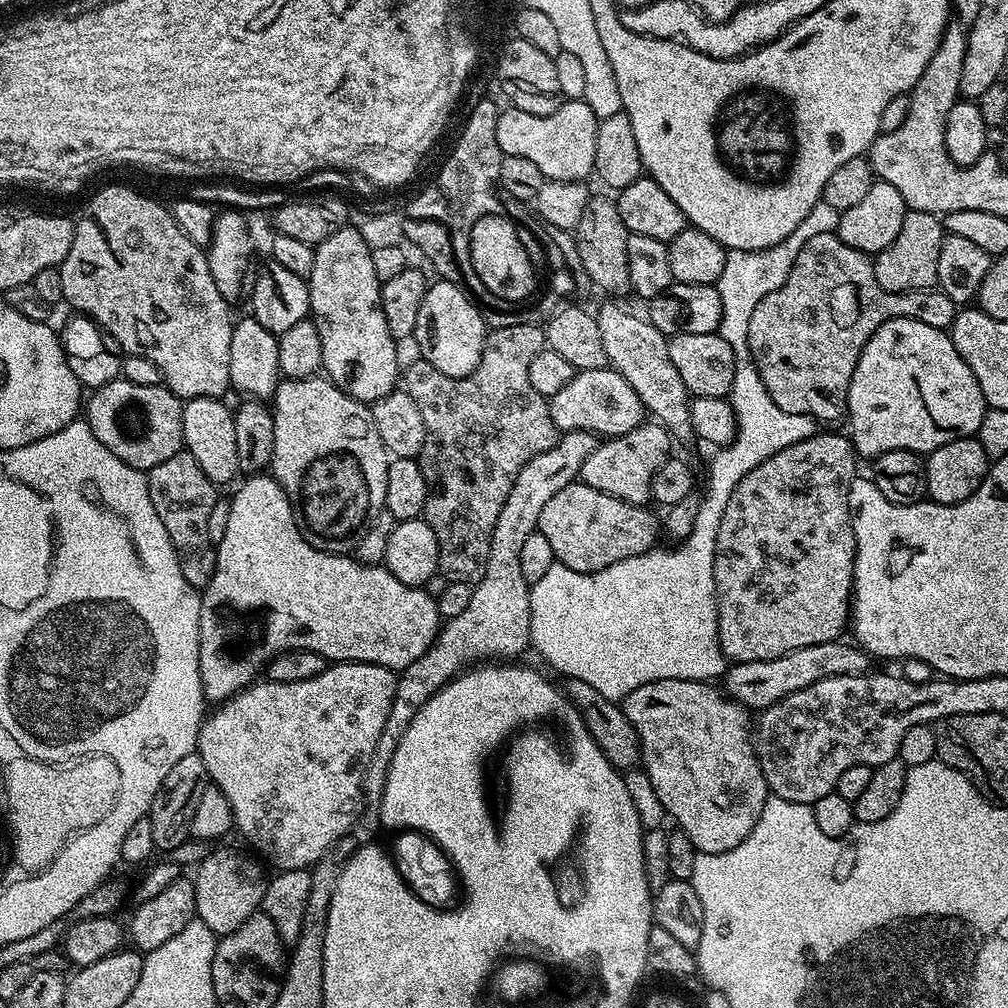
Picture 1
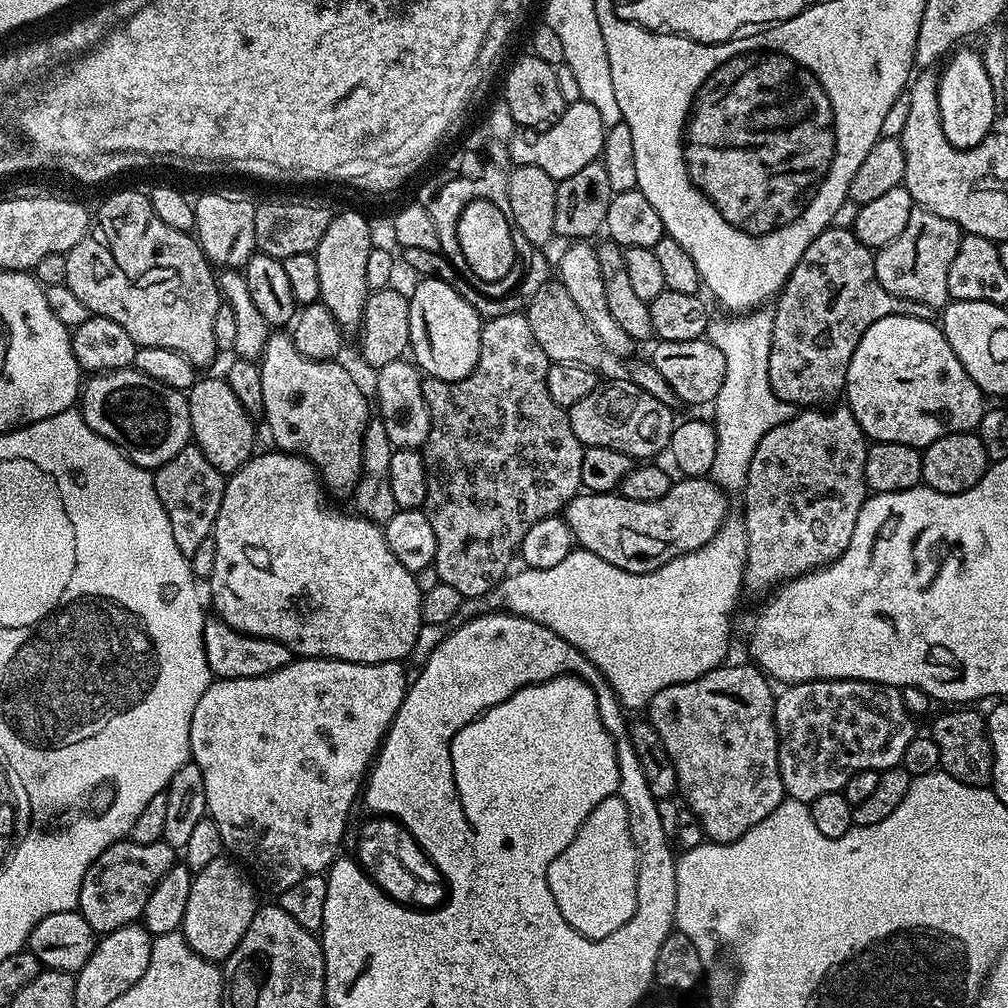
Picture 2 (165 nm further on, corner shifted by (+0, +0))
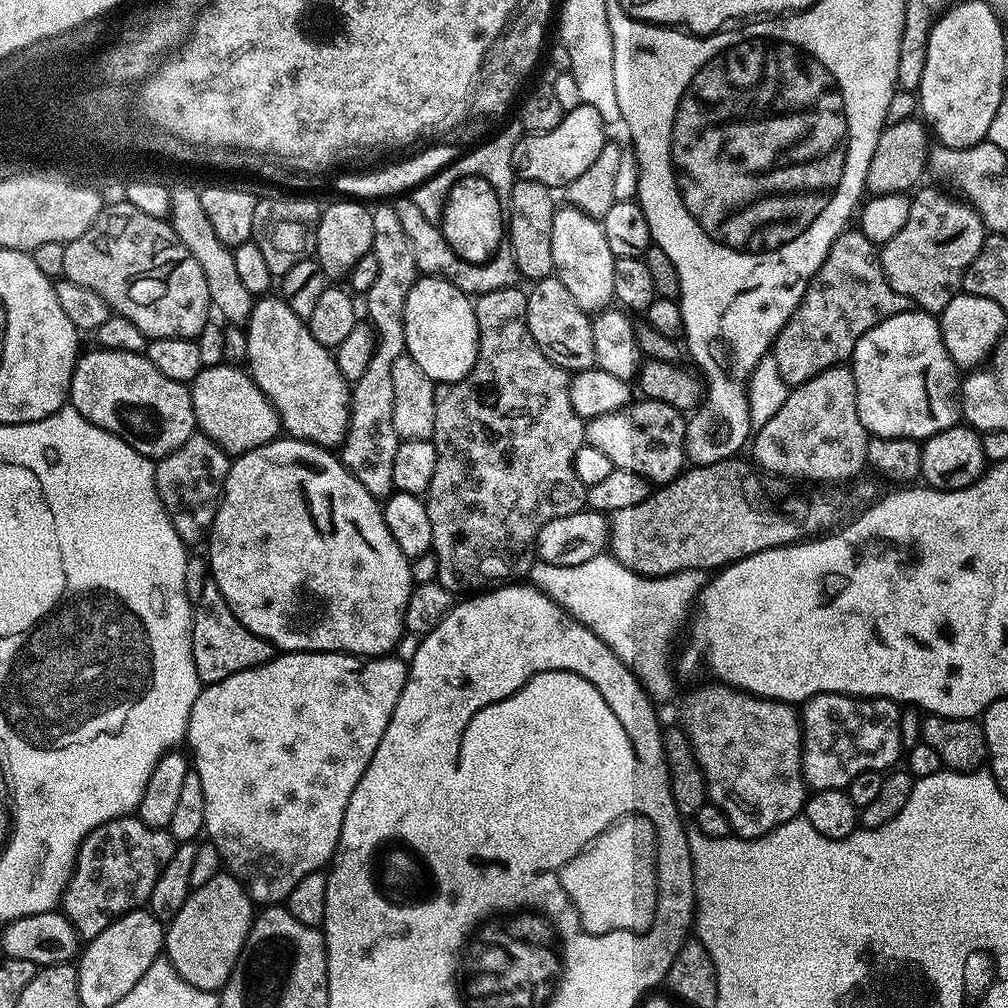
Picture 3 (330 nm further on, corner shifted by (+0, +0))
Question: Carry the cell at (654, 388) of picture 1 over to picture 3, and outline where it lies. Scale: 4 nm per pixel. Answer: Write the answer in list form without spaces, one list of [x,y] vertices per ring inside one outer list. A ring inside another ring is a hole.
[[[573,206],[557,207],[550,250],[554,254],[553,273],[560,279],[562,286],[570,290],[574,302],[578,302],[578,306],[582,306],[585,312],[594,314],[613,303],[614,262],[617,256],[606,243],[601,221]]]

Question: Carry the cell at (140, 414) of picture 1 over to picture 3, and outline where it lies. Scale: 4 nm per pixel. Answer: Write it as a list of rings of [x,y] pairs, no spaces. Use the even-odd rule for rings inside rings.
[[[99,346],[93,349],[93,352],[81,351],[77,356],[68,391],[71,407],[76,408],[82,418],[122,438],[122,442],[138,450],[138,454],[149,458],[169,456],[174,450],[178,450],[178,446],[182,446],[182,442],[186,442],[186,438],[193,436],[197,427],[189,385],[174,382],[174,378],[166,378],[162,370],[158,370],[158,366],[148,361],[147,355],[139,352],[119,352]]]

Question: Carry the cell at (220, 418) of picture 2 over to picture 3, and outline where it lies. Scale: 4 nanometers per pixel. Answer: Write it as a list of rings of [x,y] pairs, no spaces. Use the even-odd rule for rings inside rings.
[[[232,362],[209,363],[200,369],[190,385],[196,427],[209,436],[229,457],[254,450],[281,435],[280,415],[243,367]]]

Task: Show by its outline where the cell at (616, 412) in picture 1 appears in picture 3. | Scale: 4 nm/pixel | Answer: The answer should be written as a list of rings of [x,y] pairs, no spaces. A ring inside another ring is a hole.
[[[647,398],[639,402],[633,402],[614,414],[587,421],[584,425],[587,447],[602,450],[602,454],[610,458],[613,468],[630,470],[656,486],[669,484],[686,468],[688,425],[685,413],[666,402]]]

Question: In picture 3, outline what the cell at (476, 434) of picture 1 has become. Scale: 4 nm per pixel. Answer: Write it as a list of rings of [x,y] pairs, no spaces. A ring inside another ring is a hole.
[[[493,286],[486,294],[475,297],[474,307],[480,341],[474,366],[461,380],[455,380],[449,384],[436,384],[434,434],[431,441],[436,448],[438,462],[434,466],[434,478],[430,478],[426,503],[432,531],[430,551],[438,558],[436,579],[442,587],[453,594],[459,594],[459,592],[464,592],[460,594],[476,594],[481,590],[491,590],[509,582],[523,581],[531,573],[533,564],[537,563],[536,539],[542,526],[546,526],[546,522],[550,522],[554,518],[566,518],[566,514],[583,512],[586,508],[588,490],[574,470],[574,458],[578,454],[578,450],[585,447],[586,444],[584,435],[586,421],[578,414],[574,414],[574,406],[570,404],[570,373],[565,368],[554,366],[554,362],[550,362],[550,358],[546,358],[546,354],[542,354],[542,350],[538,350],[538,342],[534,342],[534,338],[530,334],[526,322],[527,301],[528,297],[523,287],[520,289]]]

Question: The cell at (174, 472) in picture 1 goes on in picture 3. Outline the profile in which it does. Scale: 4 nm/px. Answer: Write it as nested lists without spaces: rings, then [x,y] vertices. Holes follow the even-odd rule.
[[[193,434],[169,456],[156,464],[156,489],[164,510],[172,519],[174,530],[185,545],[192,546],[211,533],[216,512],[220,509],[220,497],[224,494],[224,483],[228,477],[228,453],[203,434]]]

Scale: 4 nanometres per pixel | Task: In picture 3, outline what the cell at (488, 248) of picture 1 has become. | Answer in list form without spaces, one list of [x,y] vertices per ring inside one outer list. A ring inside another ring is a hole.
[[[475,178],[463,179],[454,187],[450,196],[445,200],[444,212],[438,221],[439,231],[444,233],[444,241],[452,247],[454,254],[458,254],[463,260],[469,260],[473,266],[480,266],[483,260],[488,260],[496,251],[506,236],[506,208],[500,202],[494,187],[488,188],[488,183]]]

